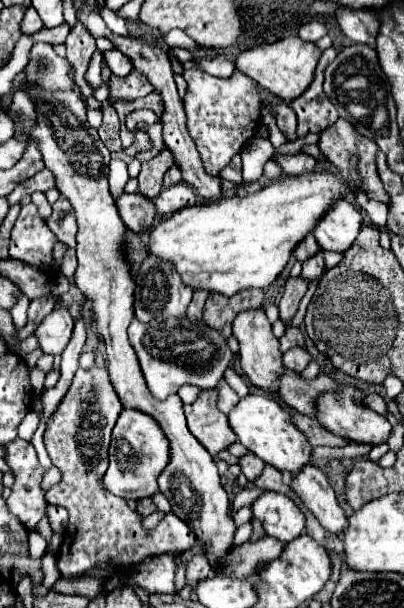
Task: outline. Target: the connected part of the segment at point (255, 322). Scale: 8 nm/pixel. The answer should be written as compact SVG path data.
M263 308L247 310L247 312L239 314L233 322L233 336L241 344L239 360L241 360L241 368L243 368L245 376L249 378L249 382L267 394L279 392L279 376L285 374L285 366L281 360L283 354L279 350L279 340L271 332L271 324L269 324Z

